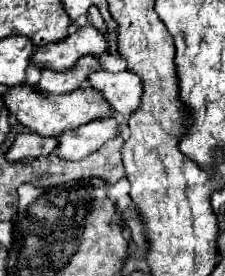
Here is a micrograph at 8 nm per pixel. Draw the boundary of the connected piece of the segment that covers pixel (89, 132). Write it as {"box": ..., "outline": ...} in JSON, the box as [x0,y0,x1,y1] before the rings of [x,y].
{"box":[58,117,118,161],"outline":[[[106,117],[102,121],[92,121],[64,131],[62,135],[58,135],[58,155],[66,161],[80,161],[94,153],[108,139],[116,137],[116,129],[118,125],[114,117]]]}

